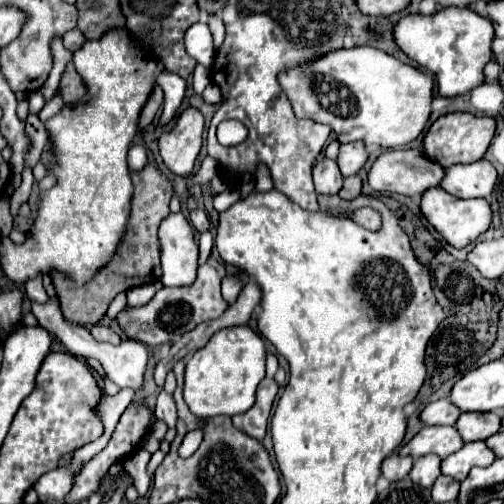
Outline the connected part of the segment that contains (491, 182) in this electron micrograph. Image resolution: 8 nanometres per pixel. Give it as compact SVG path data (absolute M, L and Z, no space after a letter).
M481 159L469 165L451 165L445 167L445 179L441 179L439 187L459 199L483 197L487 199L497 183L495 167Z

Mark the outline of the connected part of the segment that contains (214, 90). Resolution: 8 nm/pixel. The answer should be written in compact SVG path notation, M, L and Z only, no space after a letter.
M210 82L210 84L205 88L202 97L204 101L209 104L220 103L223 100L221 90L213 82Z

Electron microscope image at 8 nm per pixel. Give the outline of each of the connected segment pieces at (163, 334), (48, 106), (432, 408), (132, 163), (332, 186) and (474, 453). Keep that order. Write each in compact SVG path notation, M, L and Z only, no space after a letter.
M201 265L197 279L189 287L161 287L155 297L137 309L127 309L117 315L123 333L129 339L141 341L145 345L161 345L167 341L177 341L183 333L195 329L199 323L213 321L221 317L227 309L227 303L221 297L221 277L215 267Z
M58 88L57 93L53 95L53 99L49 99L47 103L45 103L45 107L41 109L41 113L39 113L39 119L41 119L41 123L45 123L45 121L49 121L51 117L55 117L57 113L61 113L61 109L65 107L65 101L63 101L63 97Z
M439 399L435 403L429 403L419 419L423 425L455 425L455 421L459 419L461 411L457 407L453 407L453 403L449 399Z
M133 145L129 149L127 159L129 159L129 169L131 171L139 171L141 167L145 167L145 163L147 163L147 151L145 151L145 147L143 145Z
M319 157L313 167L313 183L319 195L337 195L343 185L343 177L337 169L337 163Z
M483 441L465 443L457 453L441 461L441 473L453 477L455 481L463 481L471 467L487 467L493 461L495 461L495 455Z

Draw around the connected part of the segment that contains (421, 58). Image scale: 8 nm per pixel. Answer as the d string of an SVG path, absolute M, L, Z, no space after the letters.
M445 7L433 15L407 15L391 29L395 45L437 79L441 97L455 97L483 83L483 67L491 61L493 25L471 9Z

